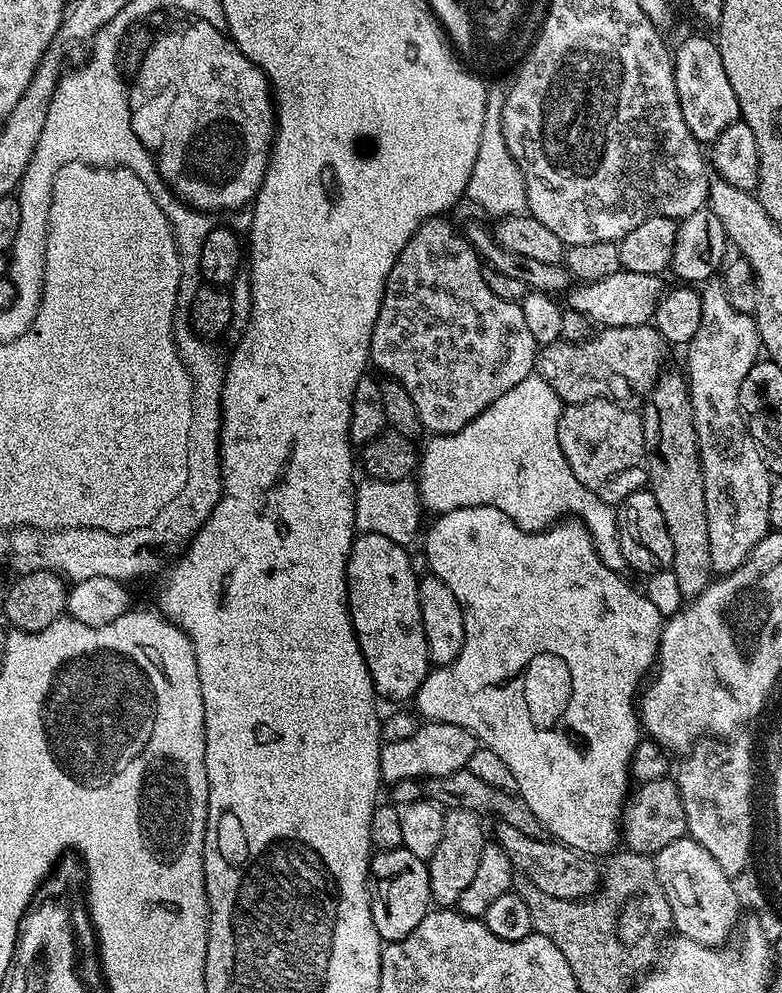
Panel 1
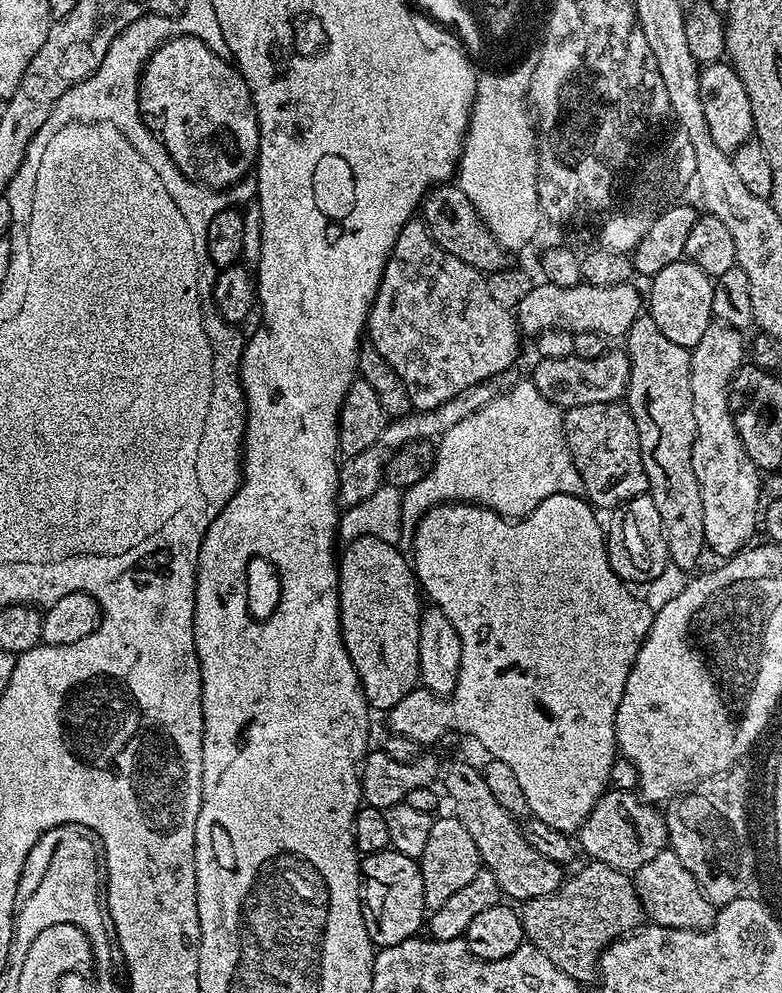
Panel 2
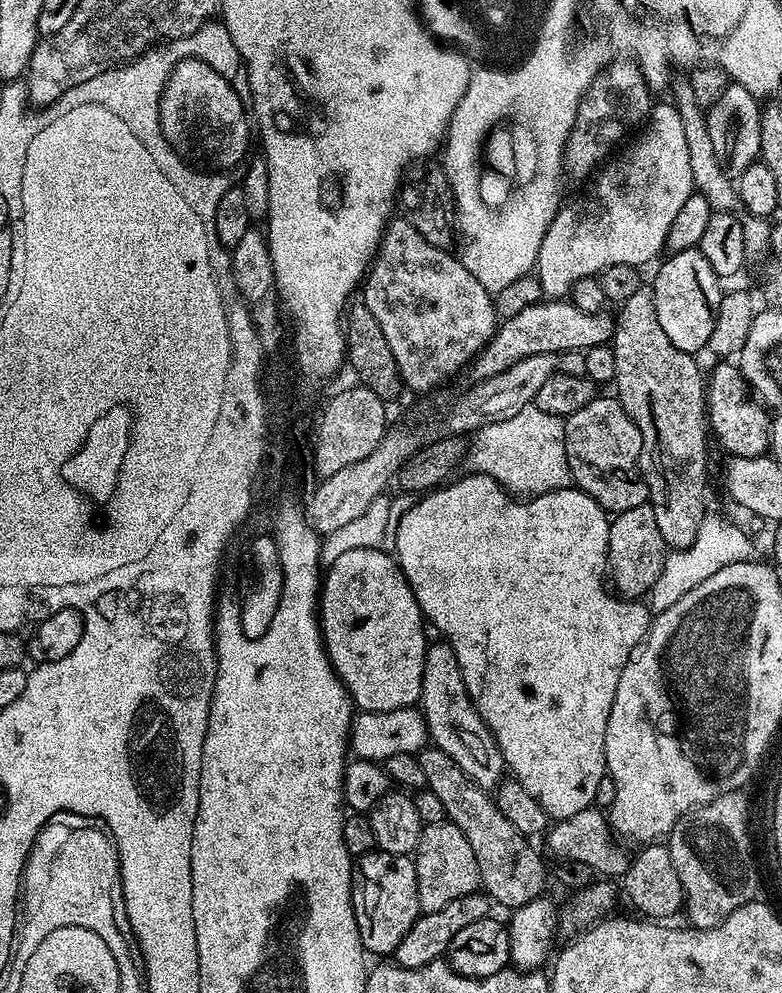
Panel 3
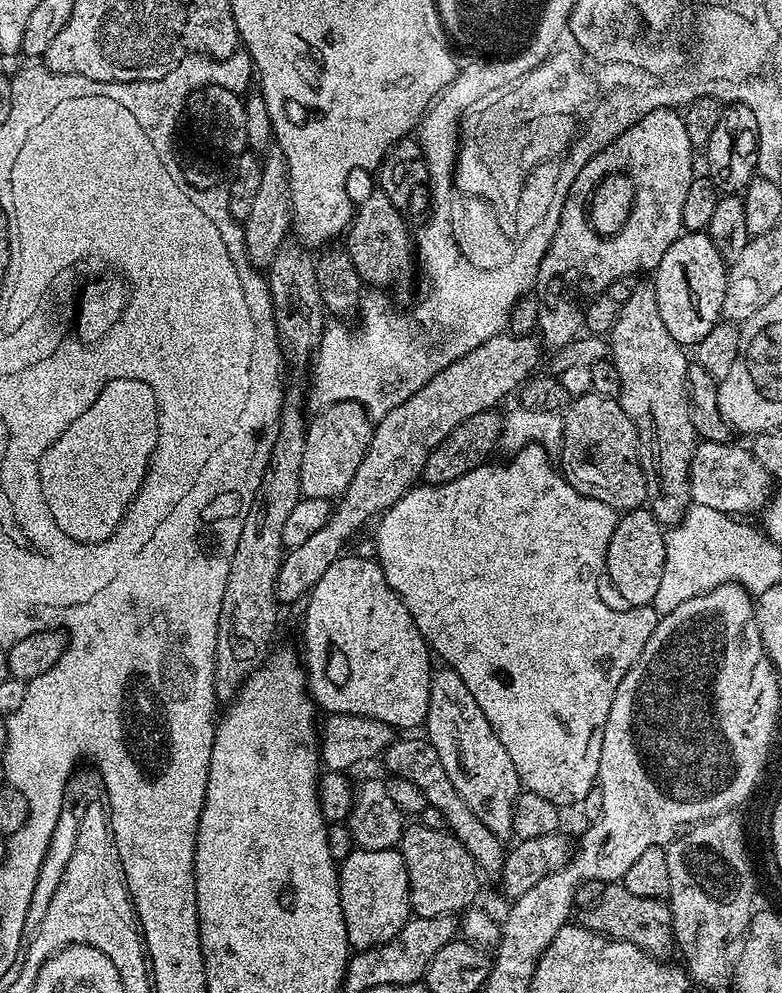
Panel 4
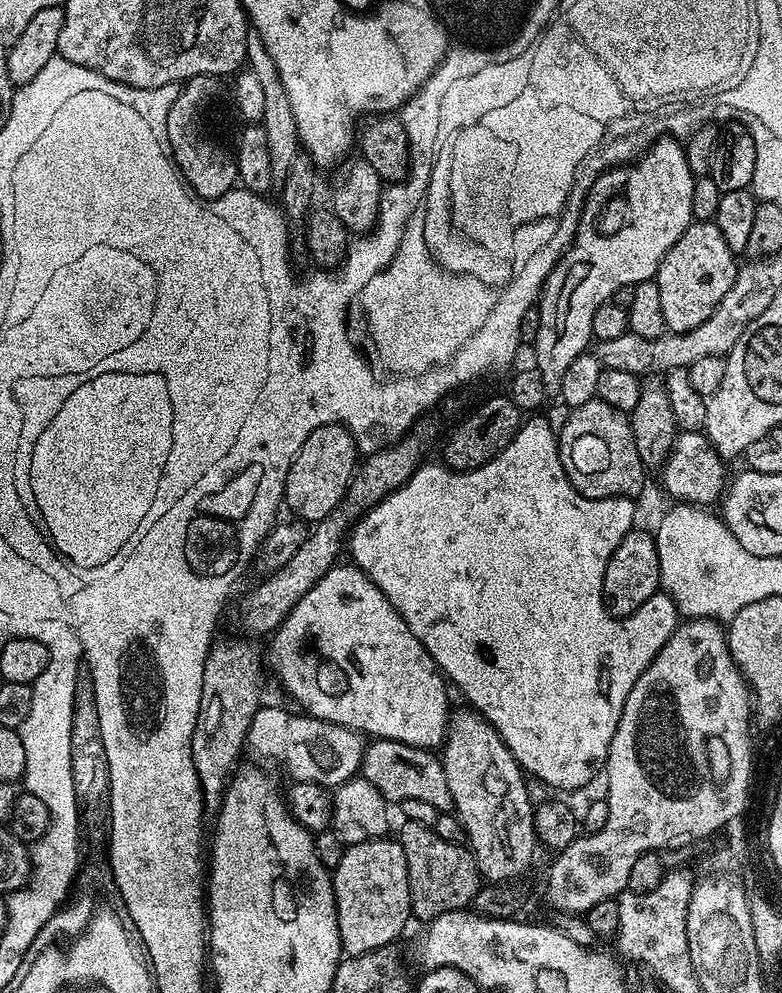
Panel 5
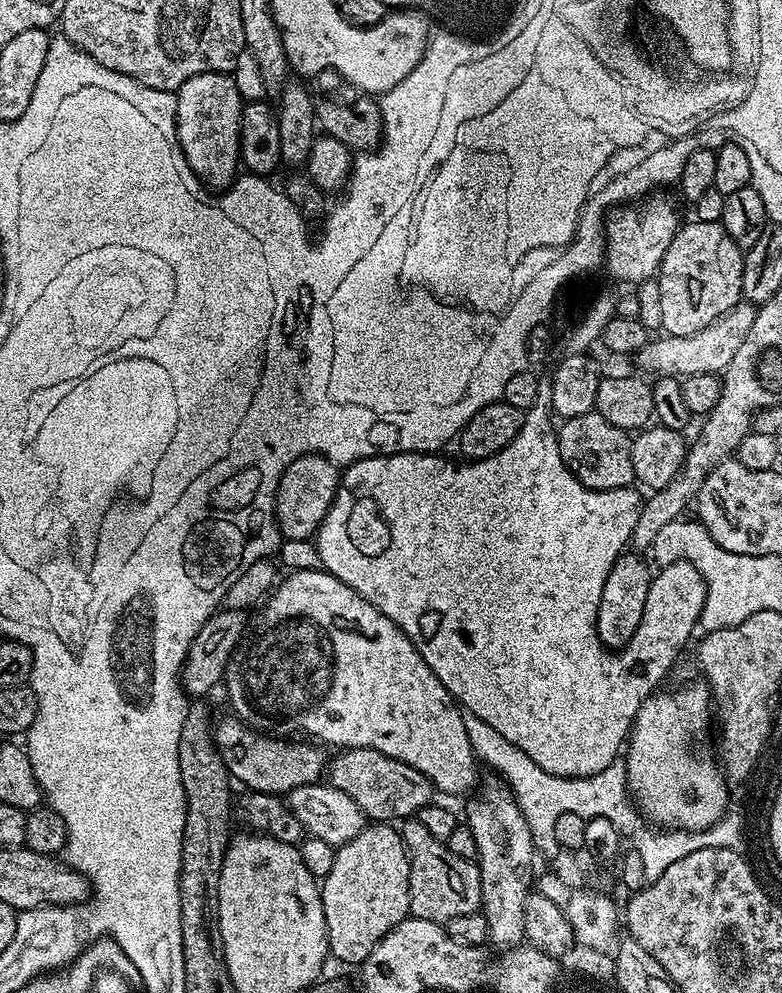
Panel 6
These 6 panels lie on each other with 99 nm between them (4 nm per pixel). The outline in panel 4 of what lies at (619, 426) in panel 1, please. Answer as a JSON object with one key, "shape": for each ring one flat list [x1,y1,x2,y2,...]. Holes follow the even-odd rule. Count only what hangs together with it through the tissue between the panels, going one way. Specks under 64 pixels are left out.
{"shape":[[590,391,585,396,575,397,563,409,562,415,564,418,564,442,560,445,558,460,561,460,559,463,562,468,562,463,564,463,563,471,570,483,585,496,615,508,620,514,628,512,631,508,645,507,648,491,646,490,644,471,640,465,638,434,634,422,630,422,626,410,622,410,619,399,611,400,602,394]]}

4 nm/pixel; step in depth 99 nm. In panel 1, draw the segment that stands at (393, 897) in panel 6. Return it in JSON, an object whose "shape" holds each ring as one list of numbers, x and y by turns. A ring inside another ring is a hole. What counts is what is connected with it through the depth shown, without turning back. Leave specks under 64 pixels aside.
{"shape":[[403,847,376,852,370,865,368,900,372,904,370,914,374,914,374,930,378,930,381,941,406,938,433,907,426,861,414,858,414,854]]}

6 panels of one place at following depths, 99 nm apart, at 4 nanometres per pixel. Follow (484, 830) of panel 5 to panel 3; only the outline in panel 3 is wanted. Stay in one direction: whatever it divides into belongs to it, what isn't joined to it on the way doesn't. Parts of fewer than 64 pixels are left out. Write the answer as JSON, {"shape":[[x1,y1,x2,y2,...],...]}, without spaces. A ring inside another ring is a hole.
{"shape":[[440,638,437,641,437,644,429,643,424,655,422,690,418,701,428,728,428,739,435,747,441,748,479,788,495,789,506,776,504,755,466,690,462,666,458,666,458,654,454,654,447,640]]}

